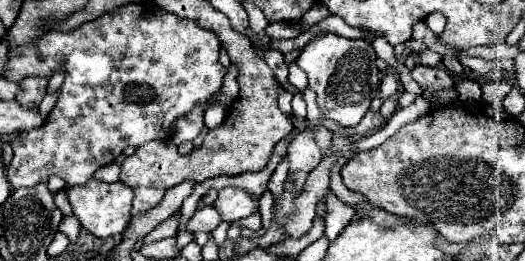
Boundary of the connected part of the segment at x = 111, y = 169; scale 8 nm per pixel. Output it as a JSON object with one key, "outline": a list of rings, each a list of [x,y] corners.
{"outline":[[[110,164],[108,168],[100,168],[94,178],[102,180],[102,182],[118,182],[118,174],[120,174],[120,166],[118,164]]]}

